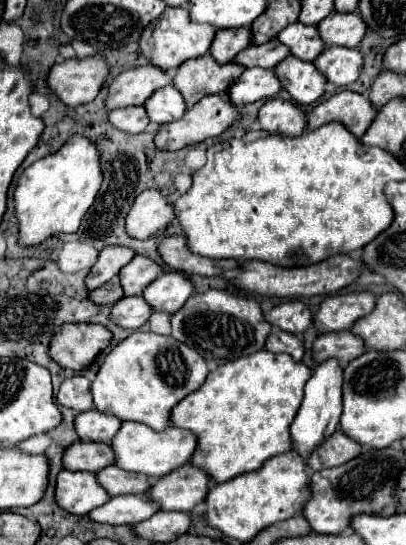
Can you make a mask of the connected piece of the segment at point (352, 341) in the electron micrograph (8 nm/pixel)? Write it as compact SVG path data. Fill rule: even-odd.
M331 332L331 334L321 334L313 342L313 362L321 364L329 358L339 360L339 364L347 364L353 358L361 356L365 352L363 340L357 336L351 336L351 332Z

